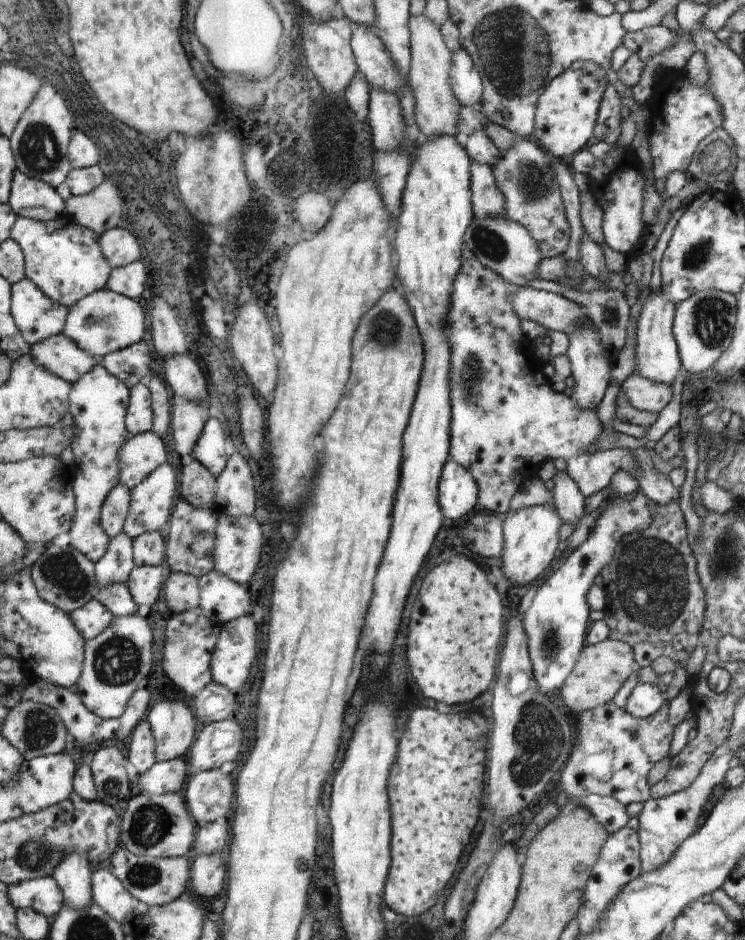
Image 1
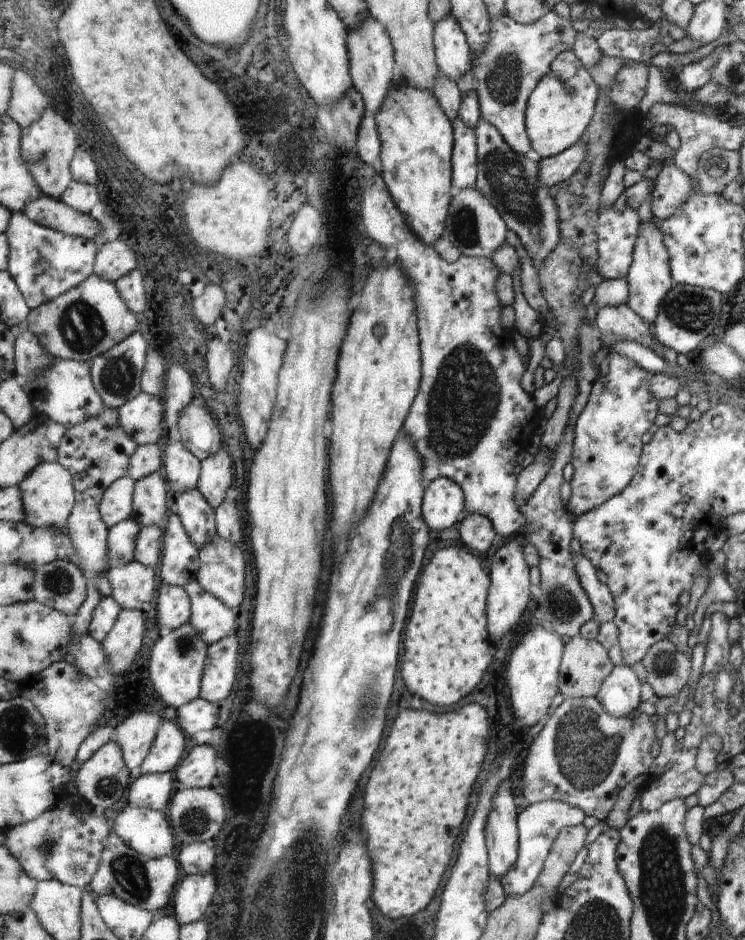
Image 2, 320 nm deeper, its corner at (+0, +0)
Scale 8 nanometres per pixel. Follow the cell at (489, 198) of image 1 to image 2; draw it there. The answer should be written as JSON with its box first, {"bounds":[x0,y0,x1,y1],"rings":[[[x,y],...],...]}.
{"bounds":[451,118,478,189],"rings":[[[460,118],[451,121],[455,125],[455,148],[452,151],[452,186],[454,189],[476,187],[478,157],[475,132]]]}

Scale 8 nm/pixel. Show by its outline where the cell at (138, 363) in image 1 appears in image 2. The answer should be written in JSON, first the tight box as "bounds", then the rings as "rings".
{"bounds":[90,331,148,409],"rings":[[[136,331],[103,355],[95,356],[90,361],[92,380],[106,407],[119,409],[140,395],[140,376],[143,376],[142,368],[145,367],[144,362],[147,362],[146,348],[148,346],[144,338]]]}

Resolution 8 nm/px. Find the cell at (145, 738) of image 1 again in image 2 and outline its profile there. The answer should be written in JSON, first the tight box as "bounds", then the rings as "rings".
{"bounds":[113,712,162,773],"rings":[[[134,712],[113,728],[123,759],[135,773],[150,752],[152,740],[161,724],[162,718],[158,714]]]}

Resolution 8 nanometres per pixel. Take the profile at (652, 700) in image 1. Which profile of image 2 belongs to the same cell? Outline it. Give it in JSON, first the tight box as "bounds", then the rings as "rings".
{"bounds":[596,665,642,717],"rings":[[[616,665],[604,679],[596,698],[608,714],[621,717],[638,708],[641,703],[640,688],[642,683],[632,667]]]}

